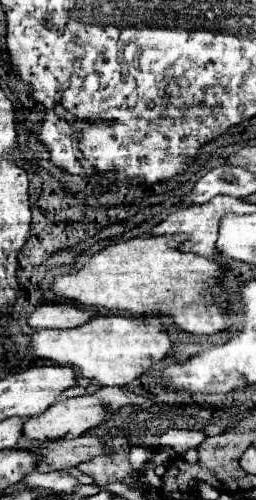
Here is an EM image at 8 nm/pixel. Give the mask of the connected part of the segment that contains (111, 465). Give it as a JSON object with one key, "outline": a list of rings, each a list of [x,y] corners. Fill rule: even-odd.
{"outline":[[[111,438],[109,446],[113,448],[113,458],[109,456],[97,456],[85,464],[79,466],[81,472],[89,474],[95,478],[95,484],[109,484],[109,482],[121,482],[127,478],[127,474],[133,474],[133,468],[127,460],[129,448],[127,440],[121,438]]]}

